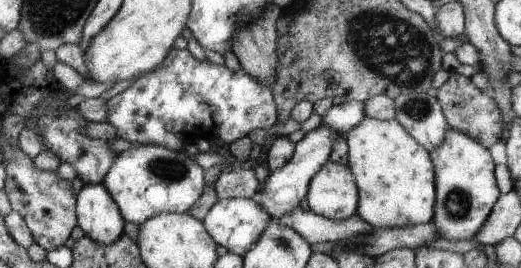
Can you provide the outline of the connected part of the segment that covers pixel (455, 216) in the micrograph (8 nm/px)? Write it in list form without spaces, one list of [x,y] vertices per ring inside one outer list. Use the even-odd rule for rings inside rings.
[[[449,127],[441,145],[429,150],[428,155],[435,168],[436,180],[436,208],[431,224],[437,226],[440,237],[448,241],[471,239],[487,221],[500,197],[493,176],[496,163],[492,160],[491,152],[471,135]]]

